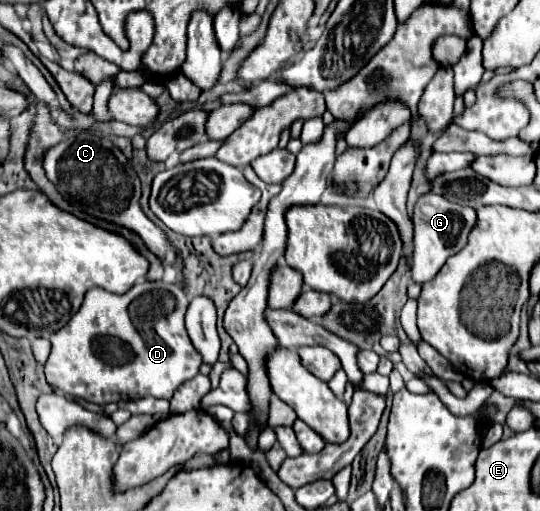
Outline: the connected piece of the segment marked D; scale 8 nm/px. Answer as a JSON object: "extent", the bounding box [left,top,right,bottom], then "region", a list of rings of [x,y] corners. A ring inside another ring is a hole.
{"extent":[44,279,202,405],"region":[[[140,279],[122,295],[114,295],[104,289],[88,291],[80,311],[70,319],[66,327],[50,337],[52,351],[44,369],[48,383],[64,393],[88,399],[90,403],[98,405],[108,405],[112,401],[118,403],[124,397],[146,395],[152,395],[156,399],[170,399],[180,383],[192,379],[202,365],[202,357],[200,353],[196,353],[196,347],[188,339],[184,327],[188,305],[190,301],[184,289],[164,281]]]}

